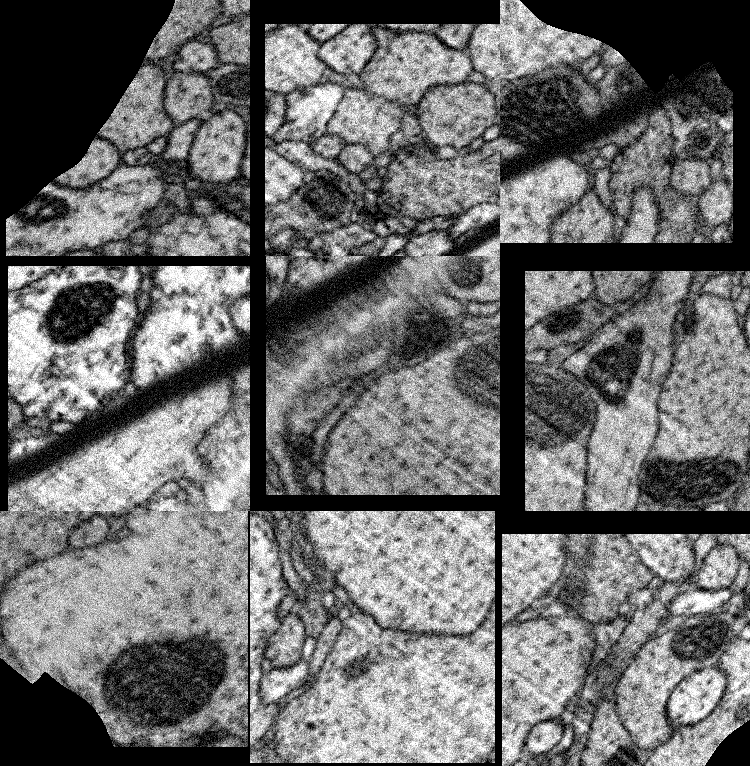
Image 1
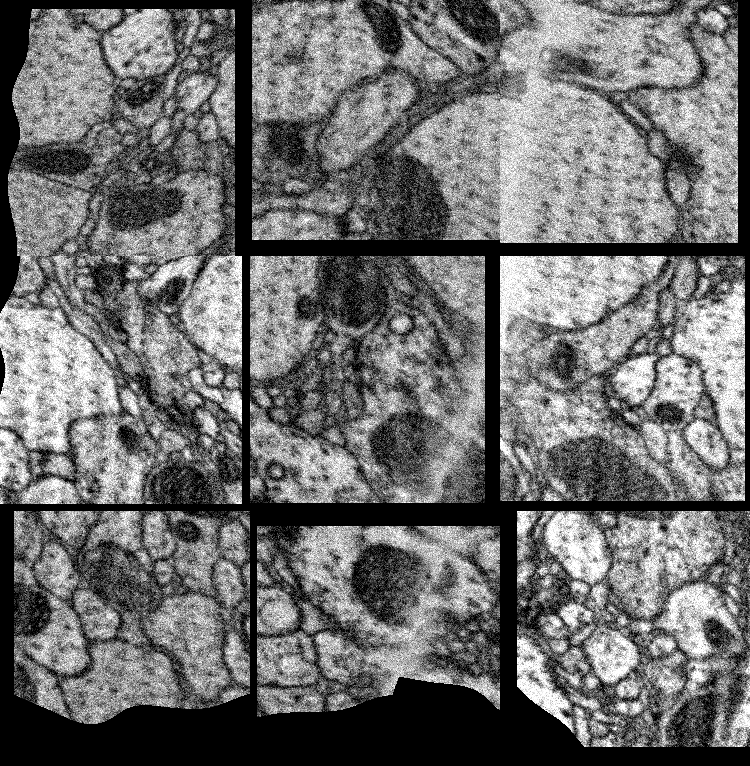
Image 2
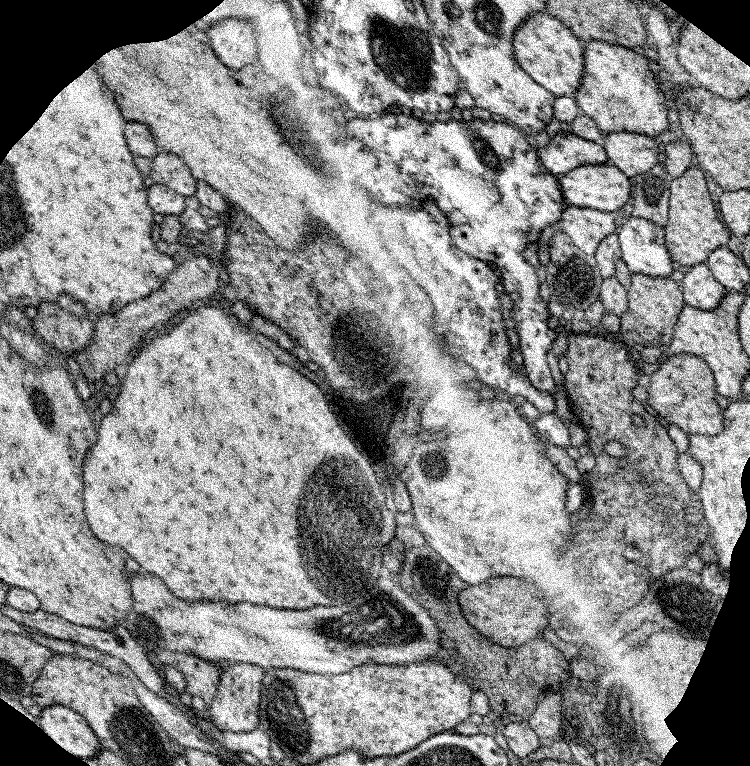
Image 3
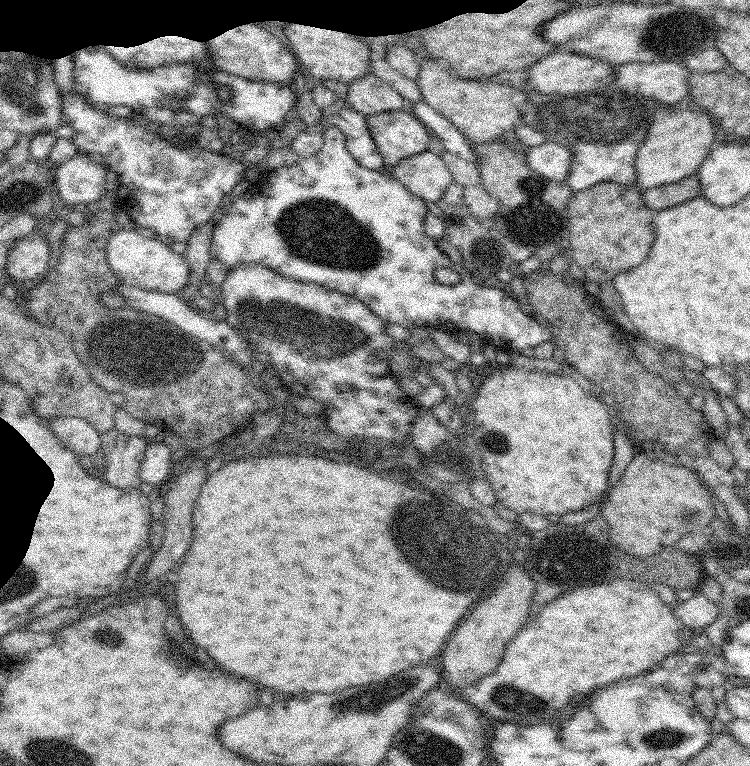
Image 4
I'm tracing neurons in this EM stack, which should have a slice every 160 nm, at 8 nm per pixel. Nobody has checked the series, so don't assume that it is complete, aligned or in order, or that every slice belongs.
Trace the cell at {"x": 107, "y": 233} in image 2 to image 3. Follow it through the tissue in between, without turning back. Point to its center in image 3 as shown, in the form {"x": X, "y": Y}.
{"x": 506, "y": 611}

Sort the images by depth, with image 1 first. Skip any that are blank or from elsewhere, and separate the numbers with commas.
1, 3, 4, 2

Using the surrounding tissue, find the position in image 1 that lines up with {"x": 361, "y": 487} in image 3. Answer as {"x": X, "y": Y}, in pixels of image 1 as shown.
{"x": 476, "y": 350}

